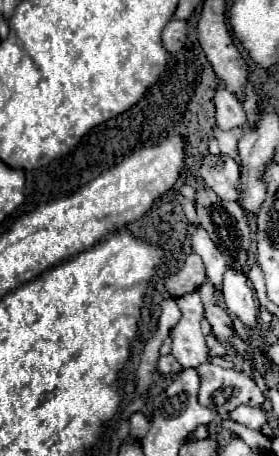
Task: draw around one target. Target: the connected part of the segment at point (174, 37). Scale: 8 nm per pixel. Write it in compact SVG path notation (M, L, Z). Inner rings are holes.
M171 20L165 30L163 30L163 48L169 52L169 54L175 54L183 48L185 44L185 38L187 38L187 24L183 20Z

